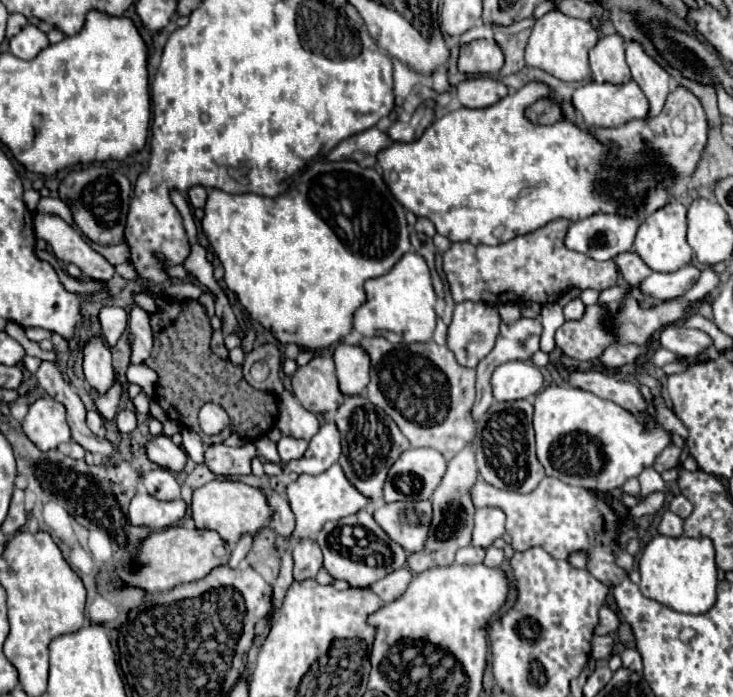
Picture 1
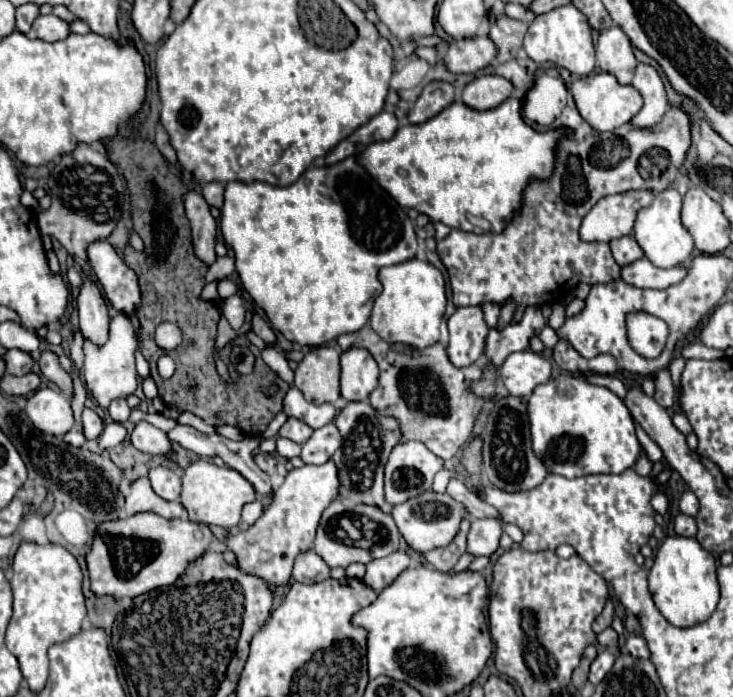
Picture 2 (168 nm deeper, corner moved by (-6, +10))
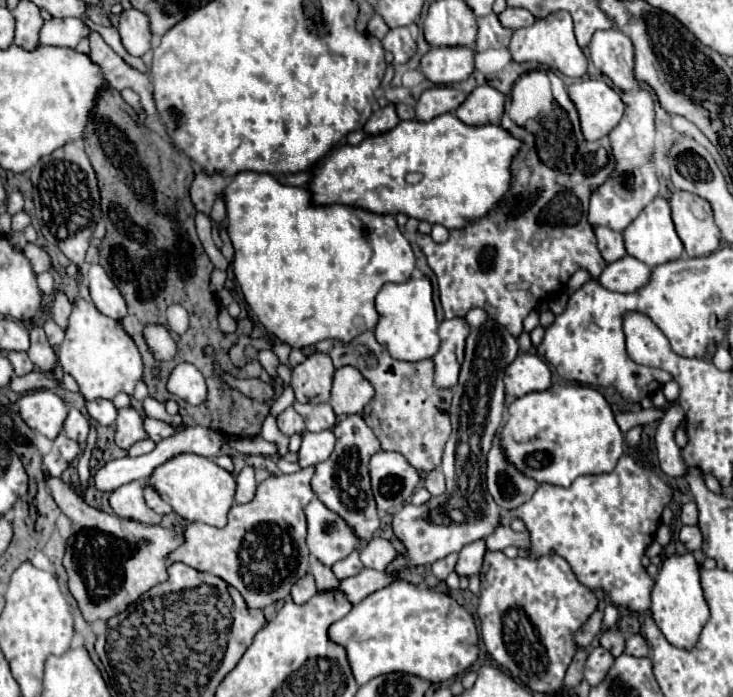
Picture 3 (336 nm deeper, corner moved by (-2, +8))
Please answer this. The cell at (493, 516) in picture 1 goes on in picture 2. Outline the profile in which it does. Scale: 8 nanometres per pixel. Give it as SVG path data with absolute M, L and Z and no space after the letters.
M473 519L467 533L467 553L473 557L491 557L499 547L501 523L497 519Z

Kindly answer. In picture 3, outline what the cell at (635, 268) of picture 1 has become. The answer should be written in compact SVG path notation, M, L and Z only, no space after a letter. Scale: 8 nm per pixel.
M595 227L595 237L597 237L599 251L607 263L613 263L613 261L623 259L627 255L621 233L611 231L607 227Z

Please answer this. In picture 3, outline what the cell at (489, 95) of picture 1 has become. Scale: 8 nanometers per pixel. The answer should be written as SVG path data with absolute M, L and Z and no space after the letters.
M479 85L471 91L471 95L459 105L455 115L469 125L481 123L497 123L503 117L505 95L493 89L491 85Z

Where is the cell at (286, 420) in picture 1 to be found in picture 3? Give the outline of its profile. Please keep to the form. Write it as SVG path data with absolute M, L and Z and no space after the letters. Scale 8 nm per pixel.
M293 403L293 409L303 417L307 431L325 431L325 429L333 429L335 427L335 413L331 409L329 403L319 403L319 405L311 405L311 403Z

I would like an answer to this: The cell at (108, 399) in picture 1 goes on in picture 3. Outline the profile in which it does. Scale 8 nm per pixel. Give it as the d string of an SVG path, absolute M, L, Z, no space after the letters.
M79 297L73 305L65 341L59 347L59 365L65 373L75 377L85 401L113 399L121 391L133 395L133 387L143 373L139 349L121 323L99 313L97 307L83 297Z

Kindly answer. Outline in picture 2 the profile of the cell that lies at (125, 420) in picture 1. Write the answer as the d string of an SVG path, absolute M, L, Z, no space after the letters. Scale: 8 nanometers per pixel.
M125 399L111 401L111 405L107 407L107 411L109 411L109 417L113 421L117 421L117 423L125 423L129 419L129 413L131 413L131 409L129 409L129 405L127 405Z

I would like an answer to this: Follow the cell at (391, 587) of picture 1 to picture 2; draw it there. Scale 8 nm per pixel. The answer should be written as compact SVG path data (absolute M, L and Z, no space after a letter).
M405 551L391 553L389 557L373 559L367 565L367 573L363 577L363 583L373 587L377 593L383 591L387 585L391 585L401 571L409 567L409 555Z

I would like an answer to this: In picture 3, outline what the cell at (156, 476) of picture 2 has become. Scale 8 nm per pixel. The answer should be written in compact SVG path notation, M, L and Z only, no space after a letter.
M145 485L145 501L147 501L147 505L153 509L153 511L157 511L157 513L171 513L171 505L167 503L167 501L163 501L161 499L161 495L151 487L151 485Z

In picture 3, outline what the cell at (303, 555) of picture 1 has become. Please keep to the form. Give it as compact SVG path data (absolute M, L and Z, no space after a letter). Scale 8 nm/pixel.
M311 573L303 575L291 589L291 597L295 603L305 603L309 601L313 595L317 593L317 585L315 585L315 579Z

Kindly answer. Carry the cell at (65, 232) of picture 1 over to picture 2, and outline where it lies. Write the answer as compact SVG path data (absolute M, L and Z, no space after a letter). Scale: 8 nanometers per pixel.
M107 241L91 243L87 255L107 301L113 305L113 309L131 315L139 307L141 299L137 275L123 263Z

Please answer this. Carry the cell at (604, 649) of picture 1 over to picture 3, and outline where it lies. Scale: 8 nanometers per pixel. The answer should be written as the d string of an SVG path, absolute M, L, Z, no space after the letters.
M619 629L603 631L599 641L601 641L601 647L605 647L613 657L619 657L623 653L623 649L625 649L625 639L623 639Z

